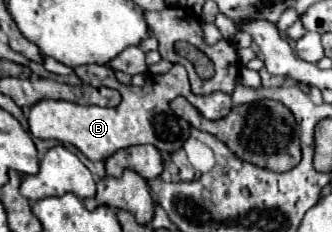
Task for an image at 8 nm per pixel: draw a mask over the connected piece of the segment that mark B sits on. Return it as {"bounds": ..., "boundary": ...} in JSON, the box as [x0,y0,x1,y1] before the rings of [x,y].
{"bounds":[27,64,233,160],"boundary":[[[173,64],[167,74],[149,76],[143,86],[125,86],[115,78],[115,72],[107,66],[77,66],[77,74],[85,84],[91,86],[109,86],[121,92],[121,104],[117,108],[99,108],[96,105],[80,105],[73,102],[57,102],[57,100],[39,100],[31,106],[27,122],[29,132],[35,138],[53,138],[63,144],[73,144],[79,148],[89,160],[107,160],[113,152],[121,148],[129,148],[135,144],[153,144],[161,152],[179,150],[179,136],[171,134],[173,112],[169,108],[171,100],[177,96],[187,98],[207,120],[219,120],[227,116],[233,108],[231,96],[223,92],[213,92],[211,96],[195,96],[189,88],[187,72],[181,64]]]}

